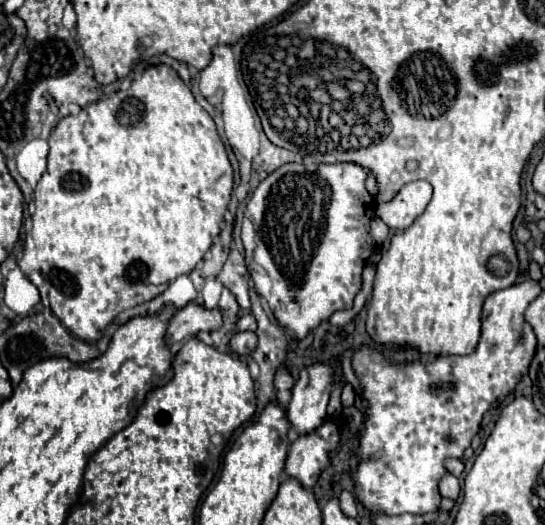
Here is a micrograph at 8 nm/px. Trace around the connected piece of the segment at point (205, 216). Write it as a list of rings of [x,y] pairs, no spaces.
[[[166,64],[148,68],[138,80],[132,82],[132,86],[126,92],[120,92],[116,96],[88,104],[76,116],[62,118],[56,126],[56,132],[48,138],[48,144],[50,144],[48,170],[42,174],[36,190],[34,190],[36,212],[32,216],[32,230],[30,230],[30,234],[26,234],[26,248],[24,248],[24,254],[22,254],[22,260],[18,262],[18,266],[30,278],[30,282],[40,290],[42,300],[48,302],[50,310],[62,320],[62,324],[66,328],[70,328],[70,332],[74,332],[78,338],[92,344],[102,338],[102,334],[108,330],[108,326],[120,314],[120,312],[114,312],[114,308],[112,308],[114,300],[124,300],[126,306],[144,304],[144,302],[156,298],[158,294],[162,294],[168,288],[168,284],[174,282],[178,276],[192,272],[194,266],[204,258],[206,250],[212,246],[214,236],[220,234],[220,224],[224,220],[224,212],[228,210],[228,202],[230,202],[230,194],[232,194],[232,186],[234,186],[232,164],[230,164],[226,148],[218,136],[214,120],[194,100],[190,88],[180,80],[178,72]]]

